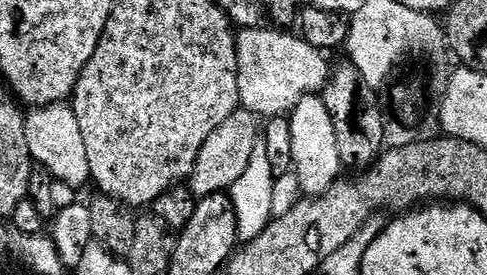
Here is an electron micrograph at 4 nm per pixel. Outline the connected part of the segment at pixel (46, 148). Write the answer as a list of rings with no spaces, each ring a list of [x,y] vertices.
[[[52,102],[50,106],[30,109],[25,114],[25,135],[34,163],[45,173],[76,188],[90,181],[91,164],[87,164],[87,143],[83,141],[83,131],[79,129],[79,120],[75,120],[72,105]]]

